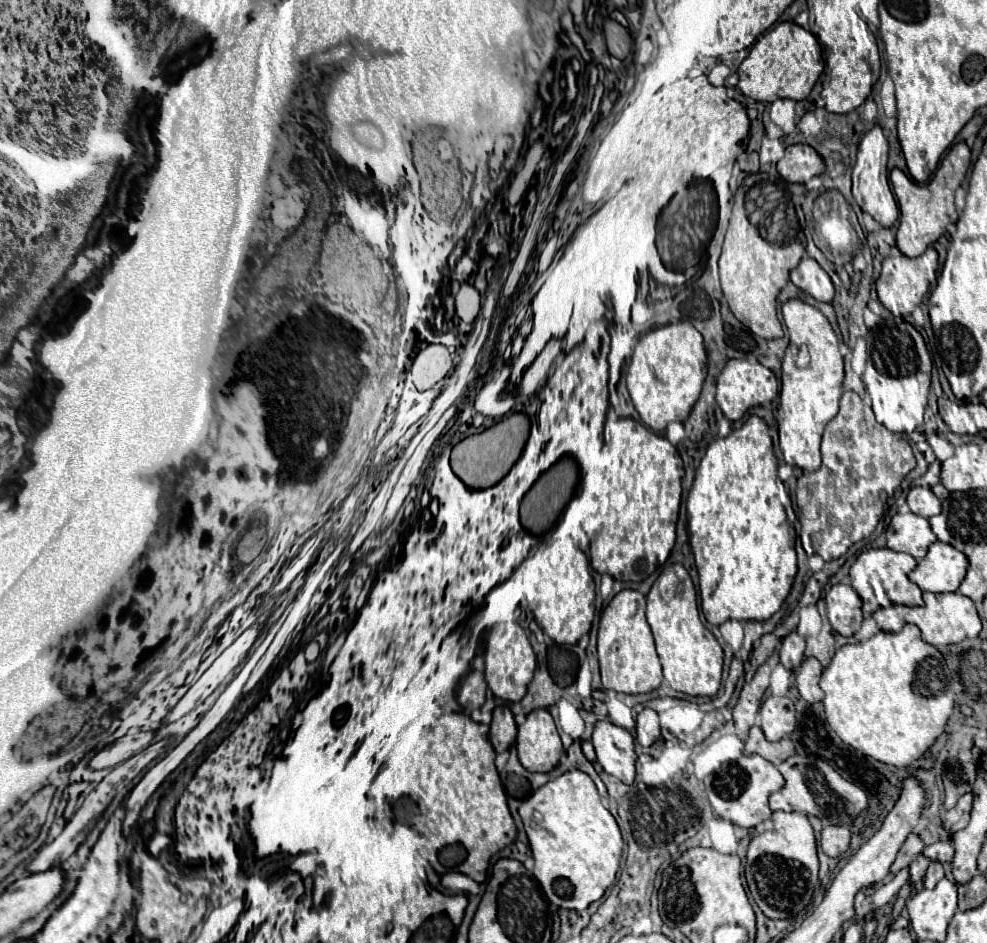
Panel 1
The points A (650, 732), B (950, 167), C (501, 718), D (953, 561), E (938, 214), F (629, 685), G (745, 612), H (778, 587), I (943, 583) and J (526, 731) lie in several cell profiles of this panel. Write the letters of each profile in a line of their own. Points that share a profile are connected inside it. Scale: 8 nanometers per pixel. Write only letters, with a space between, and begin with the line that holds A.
A
B E
C
D I
F
G H
J

